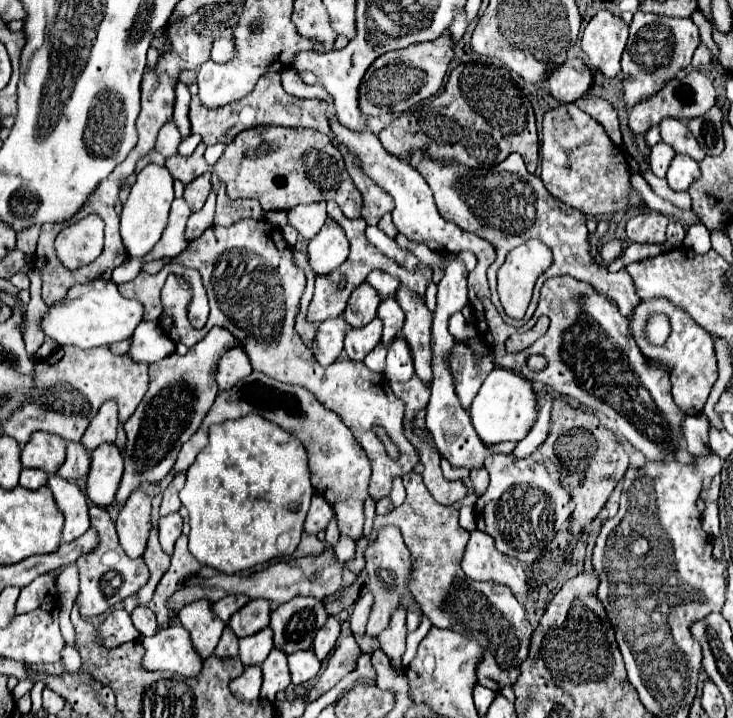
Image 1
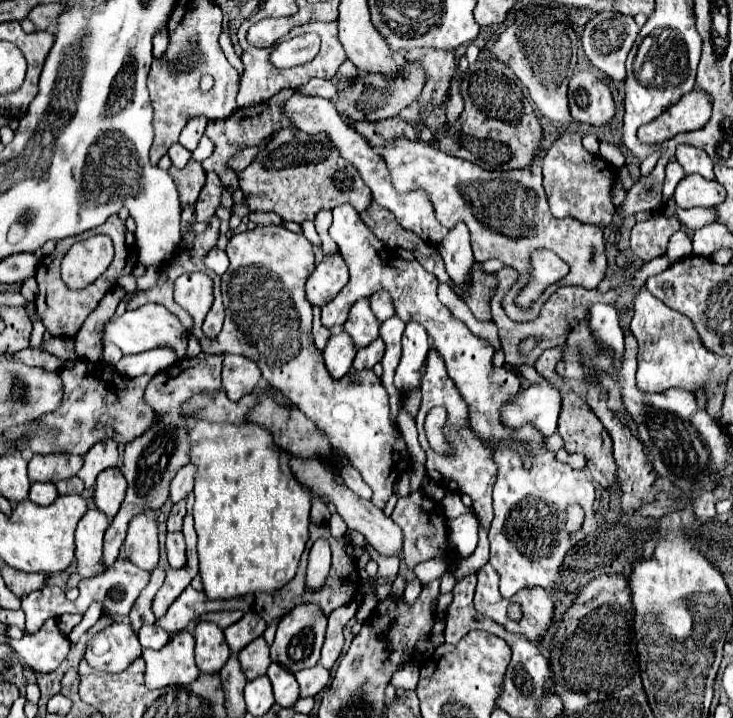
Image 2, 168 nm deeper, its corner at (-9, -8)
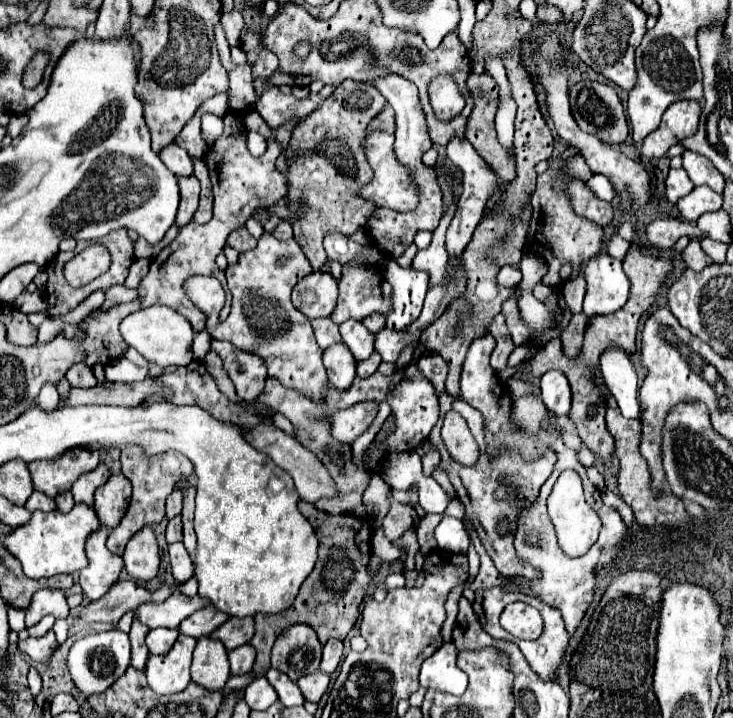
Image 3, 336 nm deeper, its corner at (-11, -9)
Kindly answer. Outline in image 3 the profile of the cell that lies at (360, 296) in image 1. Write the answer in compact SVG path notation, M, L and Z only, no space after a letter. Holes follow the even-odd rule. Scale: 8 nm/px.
M346 320L340 324L340 334L356 360L366 360L374 352L374 334L360 320Z

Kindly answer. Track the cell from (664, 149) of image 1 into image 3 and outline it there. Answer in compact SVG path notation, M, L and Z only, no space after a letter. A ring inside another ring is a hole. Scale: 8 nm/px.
M684 168L670 170L670 174L666 178L666 196L668 196L668 200L672 204L678 202L688 192L692 192L692 188L694 188L694 184L690 182L690 178L688 178L688 174L686 174Z

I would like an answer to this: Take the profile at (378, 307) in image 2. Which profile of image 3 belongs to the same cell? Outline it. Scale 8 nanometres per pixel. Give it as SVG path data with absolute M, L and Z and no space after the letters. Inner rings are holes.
M376 312L376 314L370 314L368 318L364 318L364 320L362 320L362 324L364 324L370 332L374 332L374 334L376 334L378 330L382 330L382 328L384 328L384 324L386 324L386 322L384 322L384 316Z

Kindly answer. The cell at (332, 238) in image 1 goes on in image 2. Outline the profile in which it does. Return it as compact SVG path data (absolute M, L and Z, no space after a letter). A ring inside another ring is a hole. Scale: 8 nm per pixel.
M326 255L314 273L306 281L306 299L310 305L324 307L328 305L348 283L348 269L342 261L342 255Z

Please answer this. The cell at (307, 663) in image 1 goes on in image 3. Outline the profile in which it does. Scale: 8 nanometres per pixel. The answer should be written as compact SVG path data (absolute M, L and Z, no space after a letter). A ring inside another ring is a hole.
M316 672L316 674L308 674L304 678L298 680L298 686L304 694L306 700L310 702L318 702L322 698L322 694L326 692L328 688L328 682L330 682L330 676L324 674L324 672Z

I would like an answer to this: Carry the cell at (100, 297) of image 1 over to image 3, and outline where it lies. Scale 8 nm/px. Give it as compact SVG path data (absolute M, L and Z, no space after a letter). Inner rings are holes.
M150 306L140 312L134 312L122 320L120 334L128 346L136 348L148 362L154 362L158 366L170 366L170 364L186 366L192 362L190 348L192 348L194 330L192 330L190 322L172 308Z

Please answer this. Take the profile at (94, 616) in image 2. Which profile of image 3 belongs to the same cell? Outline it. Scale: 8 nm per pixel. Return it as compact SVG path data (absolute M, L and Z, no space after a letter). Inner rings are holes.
M100 526L100 530L96 530L96 534L90 534L86 542L88 566L80 570L80 586L90 600L102 598L110 590L110 586L118 580L120 570L124 566L122 558L114 556L106 548L106 538L108 528Z

